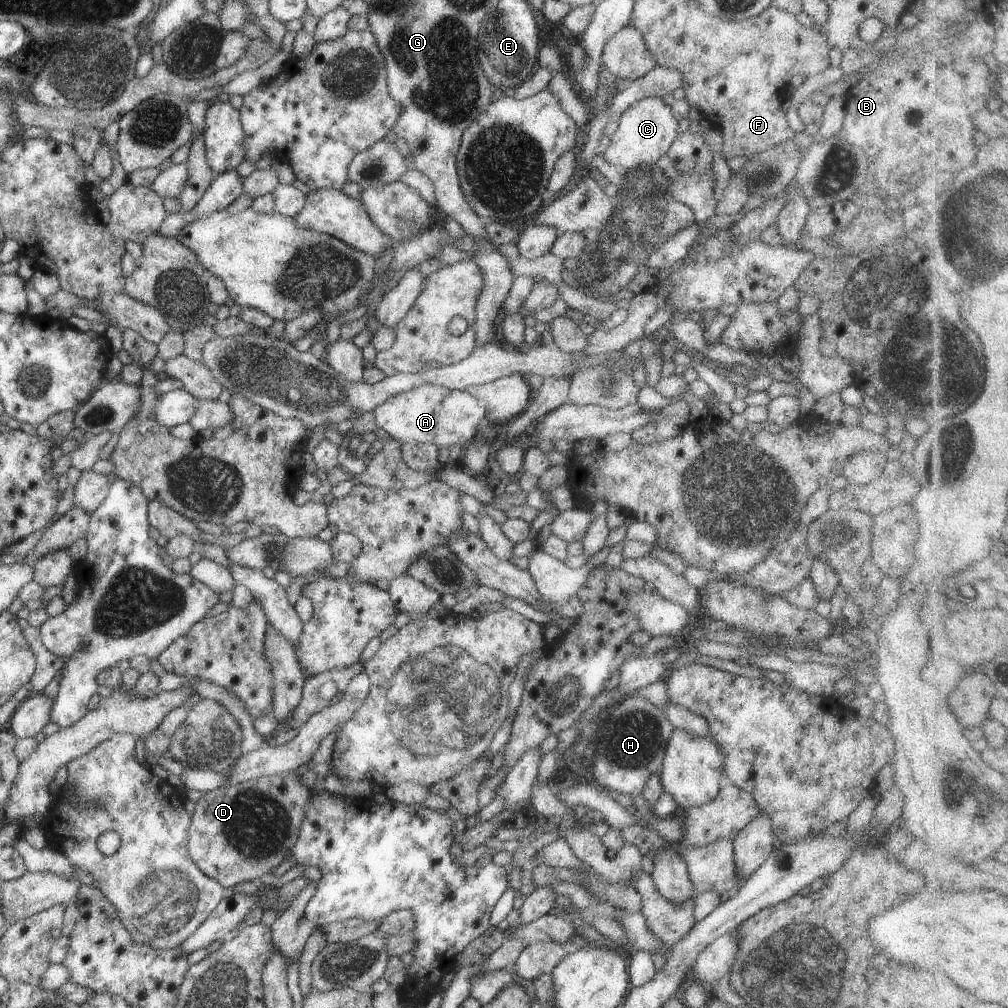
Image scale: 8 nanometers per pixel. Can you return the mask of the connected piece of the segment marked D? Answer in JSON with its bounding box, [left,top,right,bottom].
[186,771,311,889]

